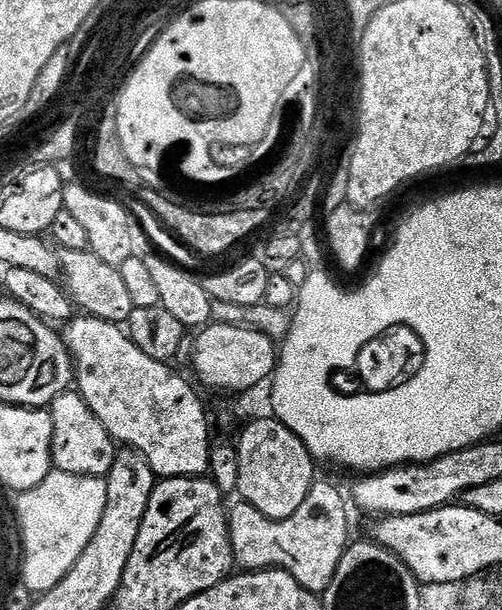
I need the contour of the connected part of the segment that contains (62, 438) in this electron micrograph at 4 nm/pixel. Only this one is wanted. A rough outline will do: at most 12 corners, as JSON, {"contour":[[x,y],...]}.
{"contour":[[76,390],[48,408],[53,465],[108,476],[118,444]]}

